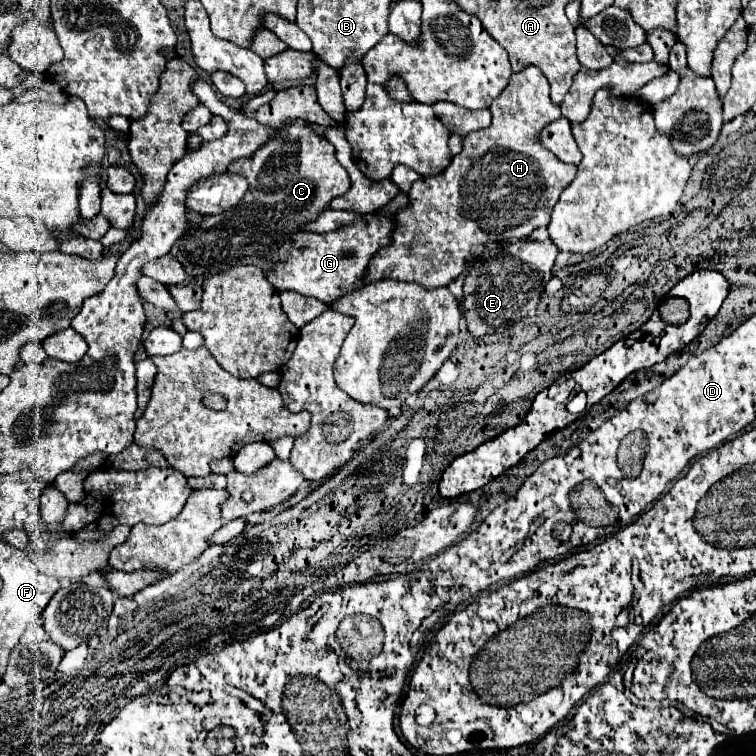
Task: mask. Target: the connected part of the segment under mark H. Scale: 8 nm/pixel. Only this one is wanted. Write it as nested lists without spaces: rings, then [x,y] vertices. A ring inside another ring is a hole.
[[[525,66],[521,72],[511,76],[507,88],[491,102],[489,112],[493,116],[491,124],[465,136],[463,150],[453,156],[449,168],[443,174],[421,178],[413,184],[409,190],[413,206],[409,206],[409,210],[401,210],[401,214],[395,218],[399,226],[393,232],[393,242],[383,246],[369,260],[367,272],[363,276],[365,284],[393,278],[419,284],[427,290],[445,286],[461,274],[473,244],[487,244],[489,240],[503,238],[527,238],[535,228],[549,224],[551,210],[557,204],[561,190],[577,176],[577,166],[561,162],[535,138],[543,126],[561,118],[561,108],[549,98],[547,78],[541,74],[541,70],[537,70],[537,66]]]

